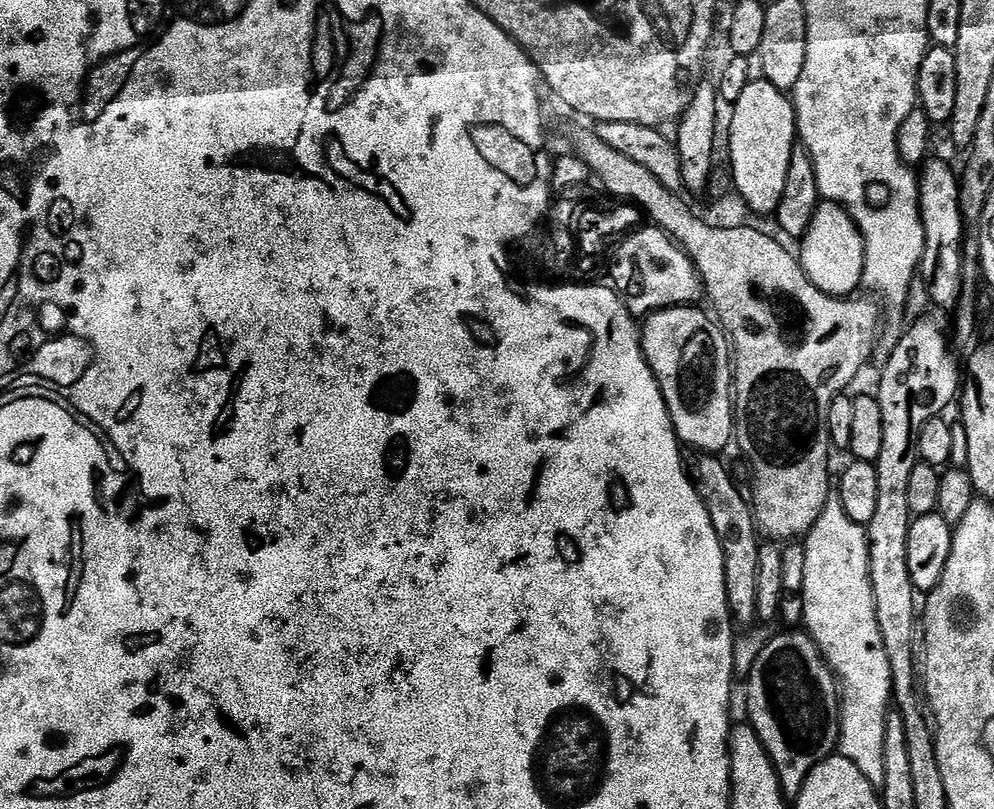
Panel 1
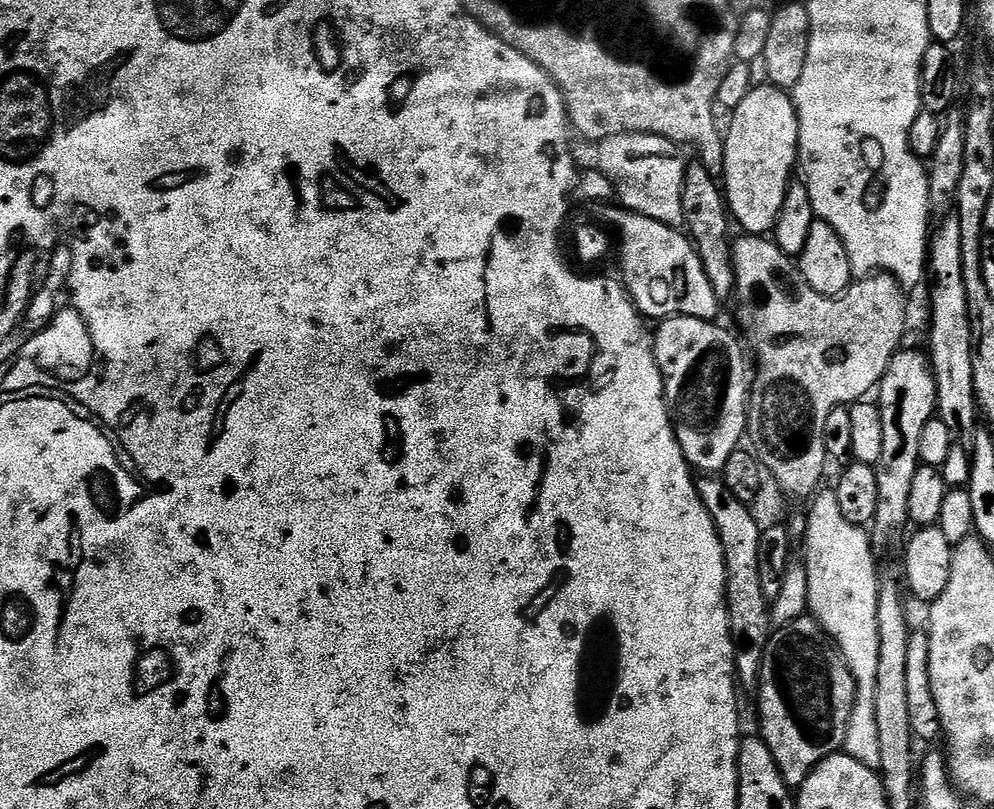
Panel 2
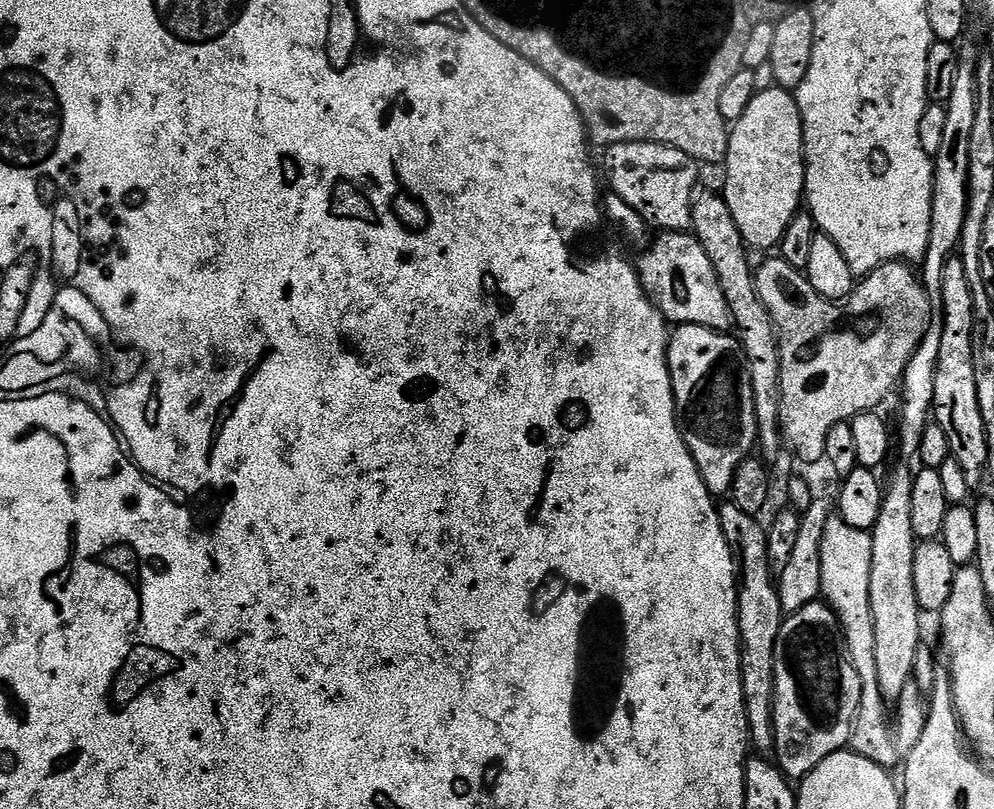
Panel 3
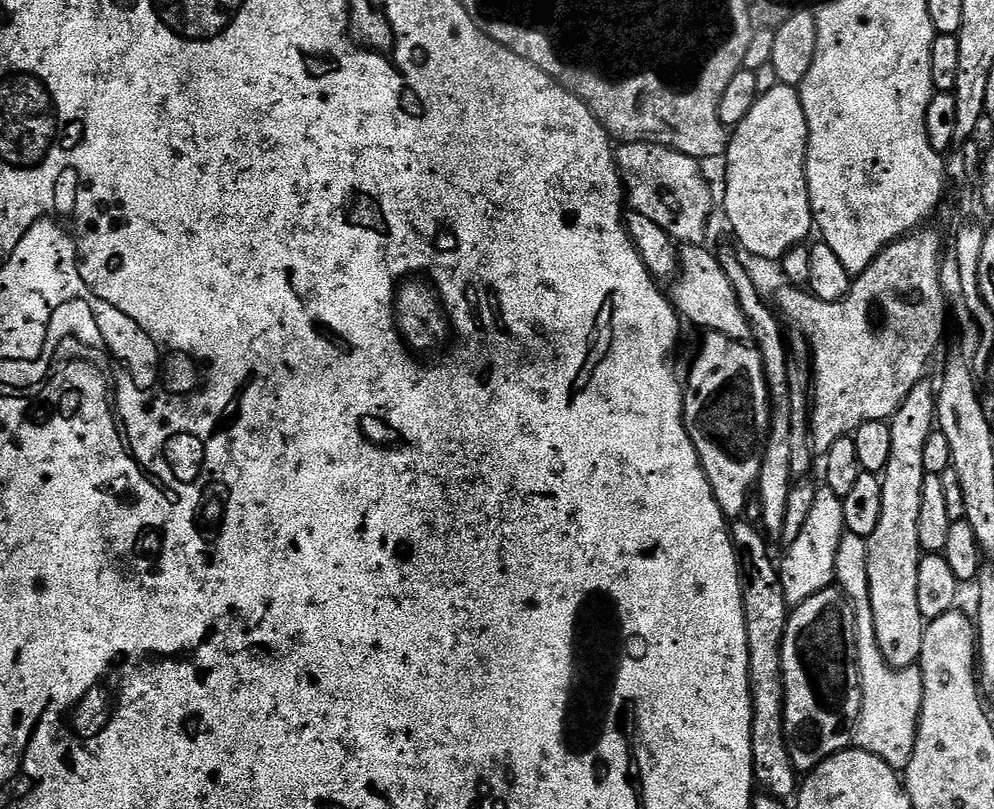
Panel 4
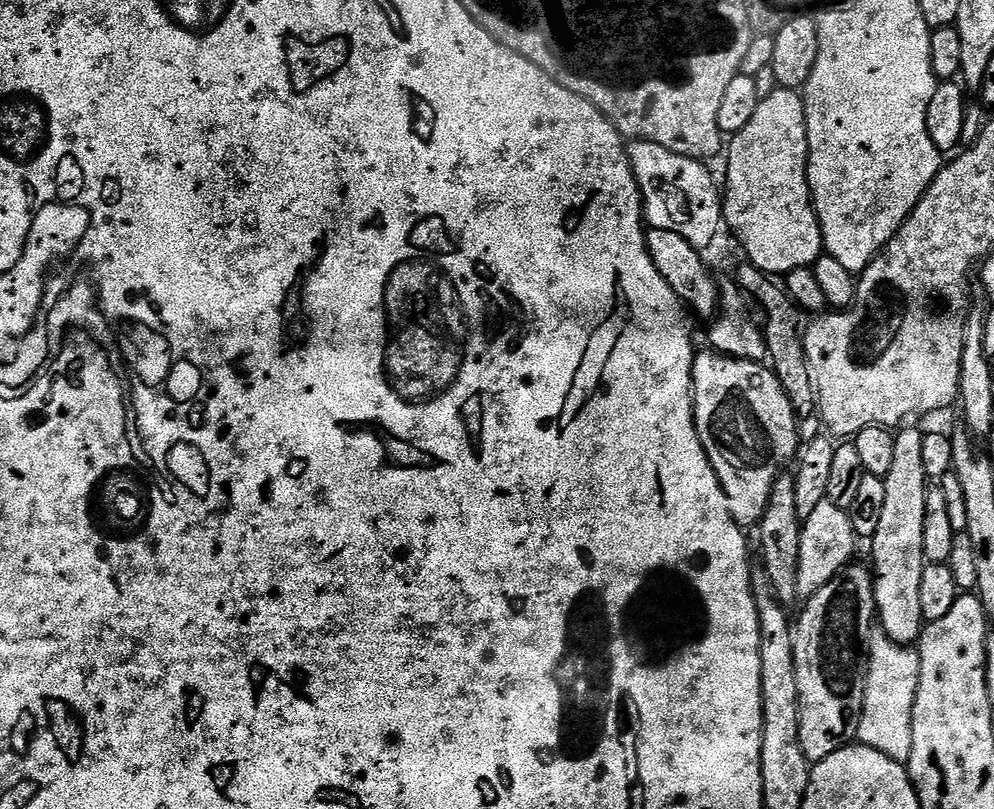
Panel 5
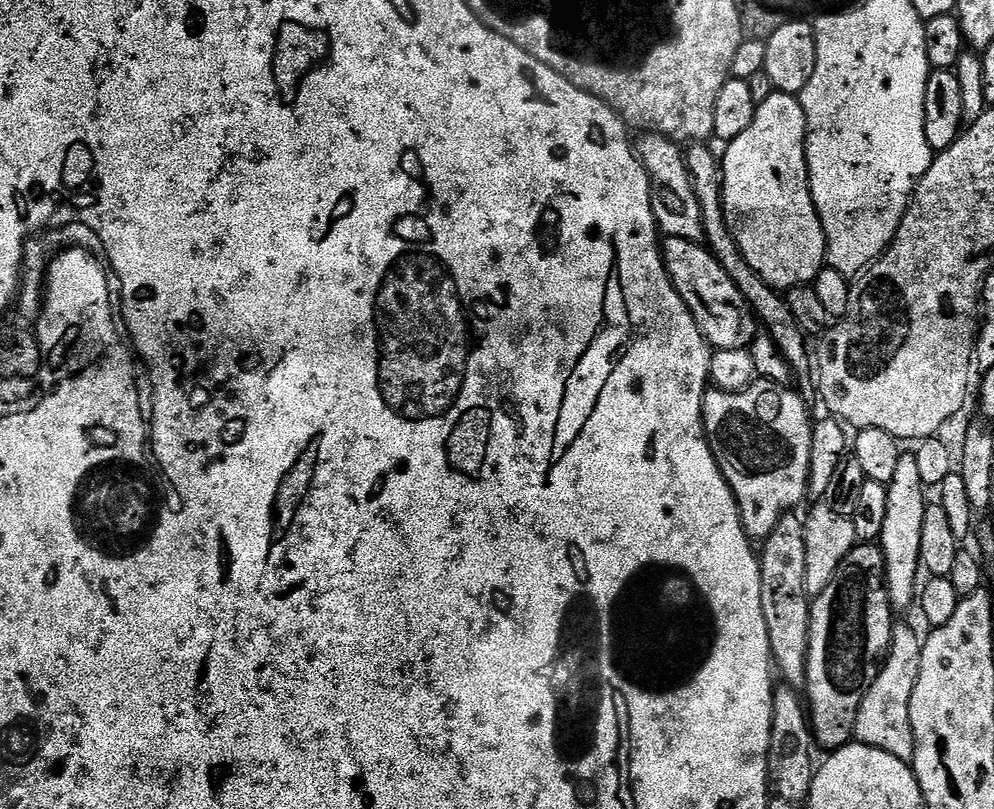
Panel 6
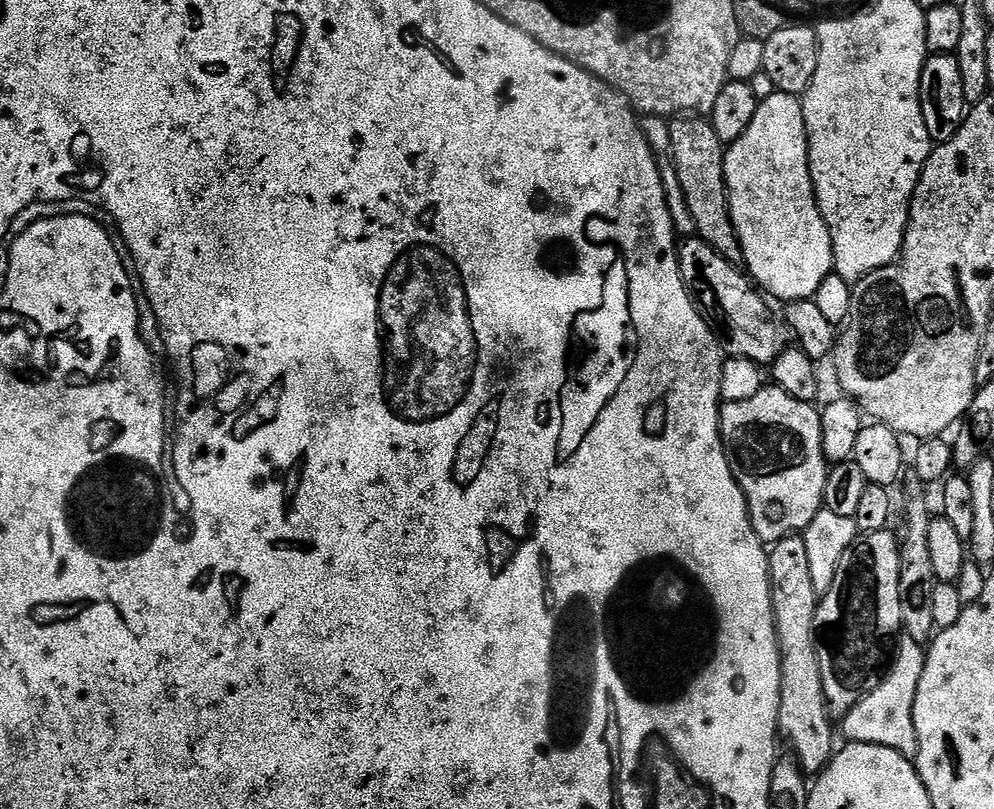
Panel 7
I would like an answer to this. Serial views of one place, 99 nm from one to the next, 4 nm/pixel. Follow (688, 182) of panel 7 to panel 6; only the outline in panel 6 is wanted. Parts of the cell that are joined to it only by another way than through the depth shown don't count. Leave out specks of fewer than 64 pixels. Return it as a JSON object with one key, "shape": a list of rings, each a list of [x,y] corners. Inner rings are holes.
{"shape":[[[692,142],[687,145],[686,151],[683,153],[685,166],[688,168],[689,178],[692,180],[693,192],[697,195],[698,206],[701,207],[701,222],[704,227],[703,243],[708,251],[714,254],[714,258],[718,258],[722,270],[726,270],[726,274],[730,274],[730,278],[734,278],[734,286],[738,286],[738,290],[743,294],[744,301],[748,304],[753,317],[761,325],[764,323],[768,327],[765,328],[767,335],[771,336],[772,341],[776,343],[778,350],[784,355],[789,368],[792,369],[798,380],[800,376],[800,385],[798,385],[800,395],[805,398],[815,397],[818,388],[814,383],[814,360],[813,357],[812,360],[808,357],[809,337],[800,328],[794,314],[790,312],[785,297],[772,285],[766,283],[758,274],[758,270],[754,270],[754,266],[750,266],[750,262],[746,262],[734,234],[730,234],[730,226],[726,222],[724,213],[722,164],[717,153],[715,156],[707,148],[708,146],[704,142]]]}

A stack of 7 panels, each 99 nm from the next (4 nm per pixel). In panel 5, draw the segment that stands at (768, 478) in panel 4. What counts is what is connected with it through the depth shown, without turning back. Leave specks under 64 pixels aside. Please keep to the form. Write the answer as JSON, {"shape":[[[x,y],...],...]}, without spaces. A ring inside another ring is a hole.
{"shape":[[[785,470],[774,482],[774,490],[770,492],[770,502],[766,504],[766,514],[762,514],[758,525],[760,532],[760,556],[762,566],[770,578],[781,604],[792,606],[798,600],[798,550],[802,547],[802,530],[804,521],[798,514],[798,506],[794,503],[795,475]]]}

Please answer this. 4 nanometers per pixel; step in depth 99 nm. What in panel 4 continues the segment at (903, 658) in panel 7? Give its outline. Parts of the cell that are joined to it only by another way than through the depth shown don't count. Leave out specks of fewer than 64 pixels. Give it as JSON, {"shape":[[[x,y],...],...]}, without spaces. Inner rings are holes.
{"shape":[[[846,534],[842,538],[838,546],[836,584],[852,601],[852,609],[856,615],[856,661],[860,671],[862,706],[860,717],[856,719],[855,747],[882,758],[886,766],[897,770],[907,769],[914,754],[916,731],[920,725],[924,683],[919,667],[891,668],[886,658],[882,658],[882,650],[878,646],[874,630],[874,610],[870,602],[868,541],[865,537]]]}

